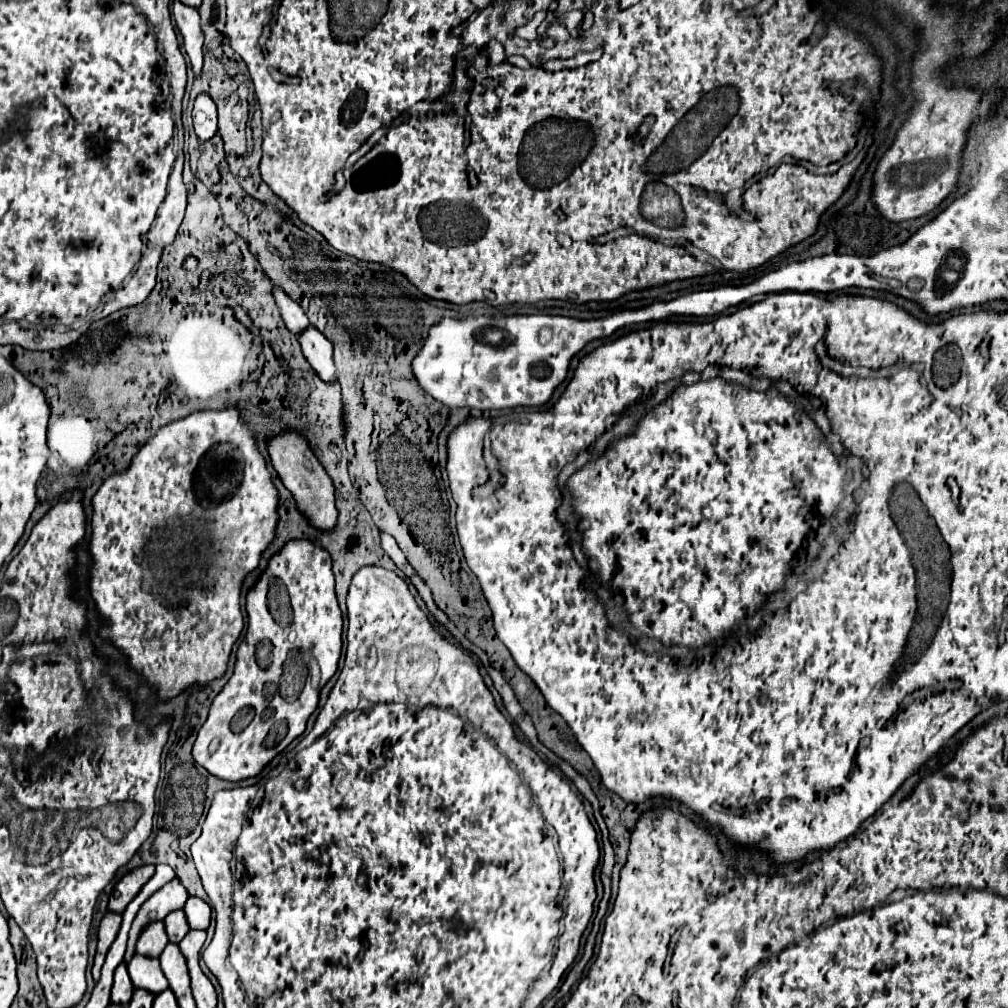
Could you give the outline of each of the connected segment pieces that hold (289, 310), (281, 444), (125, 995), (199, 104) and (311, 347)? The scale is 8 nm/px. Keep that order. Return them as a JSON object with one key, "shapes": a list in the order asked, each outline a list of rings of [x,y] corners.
{"shapes":[[[[279,287],[273,289],[273,295],[275,295],[275,301],[277,301],[279,309],[281,309],[281,317],[283,317],[285,325],[287,325],[287,329],[291,333],[295,333],[295,335],[301,335],[309,327],[309,319],[305,315],[305,311],[293,299],[289,299]]],[[[283,431],[279,437],[275,437],[269,443],[269,457],[283,485],[291,491],[297,503],[297,509],[307,517],[309,525],[319,531],[333,531],[337,525],[337,507],[335,507],[335,497],[333,497],[335,489],[329,475],[325,473],[317,457],[311,453],[307,441],[295,431]]],[[[119,965],[119,969],[115,971],[115,983],[111,989],[111,1003],[121,1003],[127,1005],[131,1001],[133,989],[131,989],[131,979],[127,977],[127,965]]],[[[201,93],[195,99],[193,127],[199,141],[209,141],[217,135],[217,107],[207,93]]],[[[313,325],[309,327],[307,333],[303,333],[303,337],[299,337],[301,349],[305,359],[309,361],[309,365],[313,367],[313,371],[317,373],[317,377],[325,383],[333,383],[335,377],[335,363],[333,363],[333,345],[331,341],[317,331]]]]}

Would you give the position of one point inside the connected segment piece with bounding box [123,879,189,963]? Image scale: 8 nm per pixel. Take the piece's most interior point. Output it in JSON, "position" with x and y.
{"position":[171,897]}

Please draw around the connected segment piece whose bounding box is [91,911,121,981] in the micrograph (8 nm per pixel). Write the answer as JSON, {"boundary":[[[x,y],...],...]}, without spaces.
{"boundary":[[[109,911],[109,913],[101,919],[101,925],[99,925],[97,955],[95,955],[95,963],[93,963],[93,969],[91,969],[95,981],[99,981],[99,975],[101,975],[101,967],[103,967],[105,955],[107,955],[111,943],[115,941],[119,927],[121,927],[121,915],[119,915],[119,913],[111,913],[111,911]]]}

